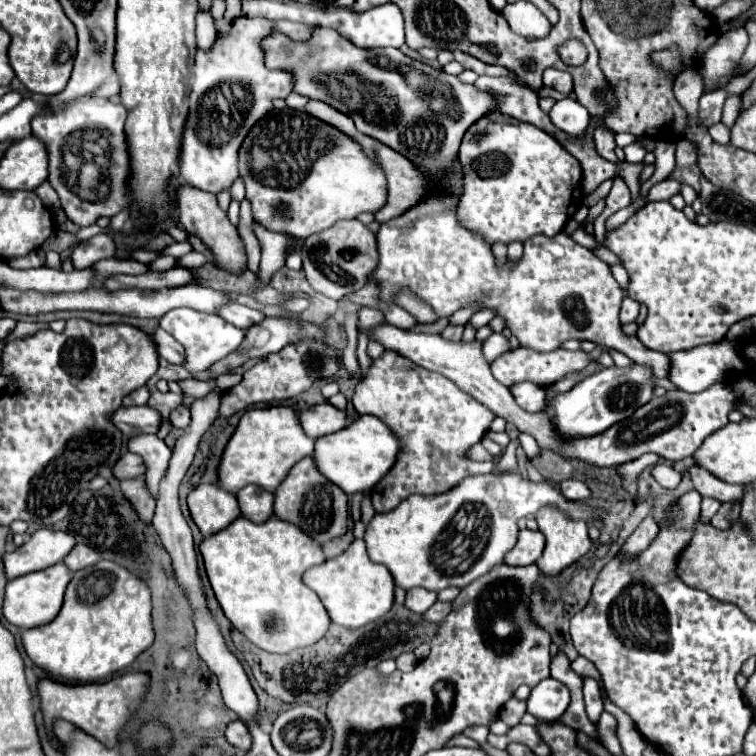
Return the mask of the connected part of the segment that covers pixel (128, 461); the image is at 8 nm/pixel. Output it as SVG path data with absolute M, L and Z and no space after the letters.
M126 453L122 455L116 465L114 465L114 477L122 479L122 477L142 477L146 473L144 467L144 459L136 453Z

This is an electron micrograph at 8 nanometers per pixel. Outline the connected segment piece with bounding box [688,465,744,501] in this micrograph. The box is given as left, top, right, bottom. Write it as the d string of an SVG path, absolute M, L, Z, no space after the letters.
M690 465L688 469L694 487L702 493L702 495L712 495L718 497L720 501L730 501L730 499L742 499L744 493L744 485L730 485L722 479L718 479L716 475L712 475L710 471L698 467L698 465Z

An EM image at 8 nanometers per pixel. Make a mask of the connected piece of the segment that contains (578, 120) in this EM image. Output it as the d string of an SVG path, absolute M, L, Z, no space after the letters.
M572 97L556 101L556 105L550 111L550 119L560 131L576 139L584 139L590 127L590 113L586 113L586 109L578 105L578 101Z

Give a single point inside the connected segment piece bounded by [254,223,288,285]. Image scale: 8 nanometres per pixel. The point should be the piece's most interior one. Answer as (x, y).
(273, 245)

